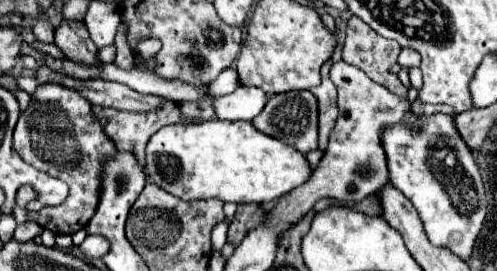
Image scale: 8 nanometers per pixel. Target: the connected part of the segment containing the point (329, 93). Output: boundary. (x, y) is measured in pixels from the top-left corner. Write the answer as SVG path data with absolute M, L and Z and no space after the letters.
M328 59L322 65L322 83L314 89L310 89L316 99L318 99L318 109L320 109L320 149L324 151L328 145L328 135L334 129L334 121L338 119L338 97L336 97L336 89L334 83L330 81L330 67L332 67L332 59Z

